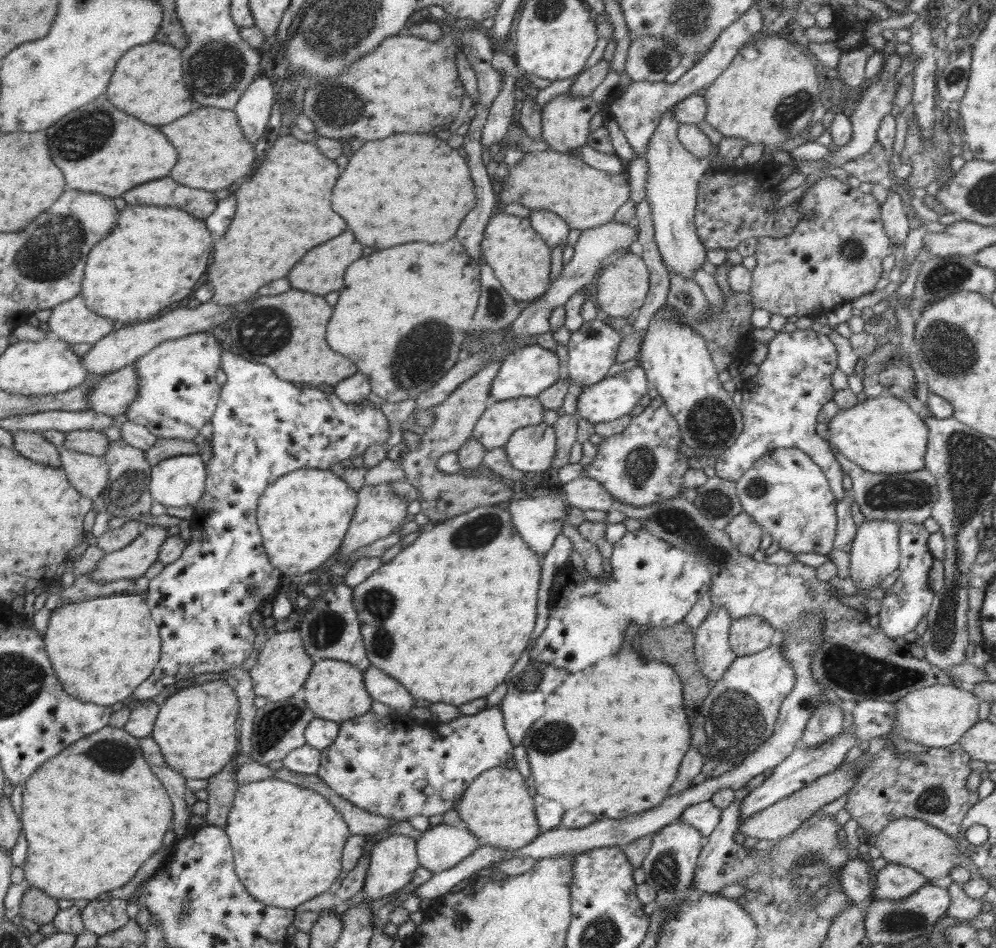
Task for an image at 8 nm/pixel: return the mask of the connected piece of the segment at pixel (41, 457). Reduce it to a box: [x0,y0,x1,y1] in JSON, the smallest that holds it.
[13,430,60,467]

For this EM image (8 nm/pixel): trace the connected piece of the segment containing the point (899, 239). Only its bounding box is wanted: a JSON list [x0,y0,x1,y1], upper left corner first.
[881,187,911,246]

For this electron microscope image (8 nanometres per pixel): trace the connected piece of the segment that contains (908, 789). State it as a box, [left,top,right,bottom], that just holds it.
[844,743,978,839]

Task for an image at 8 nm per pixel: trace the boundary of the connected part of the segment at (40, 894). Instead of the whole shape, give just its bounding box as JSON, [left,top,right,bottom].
[19,887,58,925]

